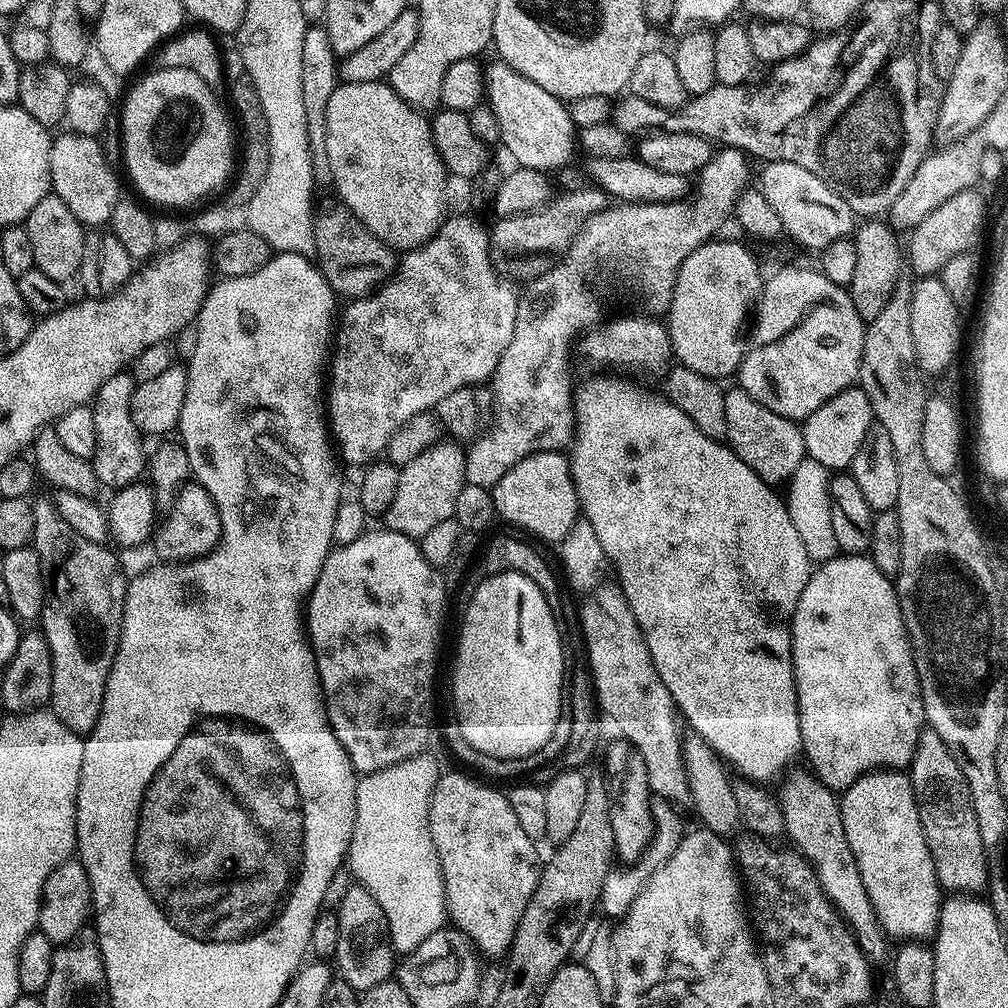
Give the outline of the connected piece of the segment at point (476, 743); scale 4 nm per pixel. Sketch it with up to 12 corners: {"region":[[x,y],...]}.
{"region":[[505,570],[473,590],[452,668],[474,750],[546,746],[566,696],[561,625]]}

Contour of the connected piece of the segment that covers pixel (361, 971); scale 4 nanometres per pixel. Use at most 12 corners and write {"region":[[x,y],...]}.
{"region":[[352,884],[338,906],[334,964],[366,991],[393,979],[377,899]]}

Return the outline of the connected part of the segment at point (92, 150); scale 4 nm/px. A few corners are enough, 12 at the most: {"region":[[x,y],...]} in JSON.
{"region":[[65,131],[50,158],[52,192],[89,229],[122,198],[94,136]]}

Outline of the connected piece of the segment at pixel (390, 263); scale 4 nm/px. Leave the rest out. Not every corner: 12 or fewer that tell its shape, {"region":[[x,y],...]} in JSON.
{"region":[[348,208],[315,217],[314,263],[337,297],[370,296],[397,253]]}

